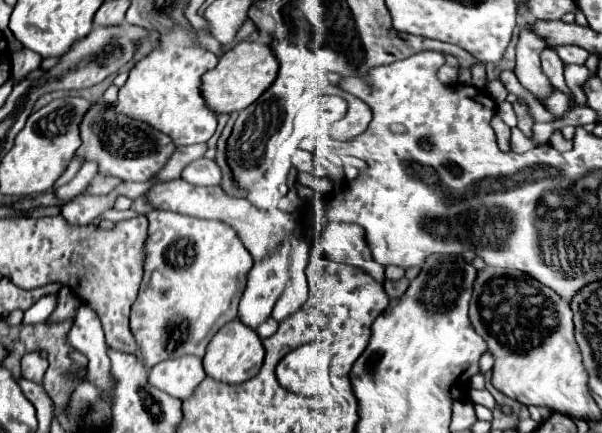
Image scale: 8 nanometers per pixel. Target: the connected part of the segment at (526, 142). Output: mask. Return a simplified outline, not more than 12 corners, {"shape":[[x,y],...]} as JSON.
{"shape":[[518,127],[512,129],[514,153],[526,153],[536,147],[530,137],[526,137]]}

